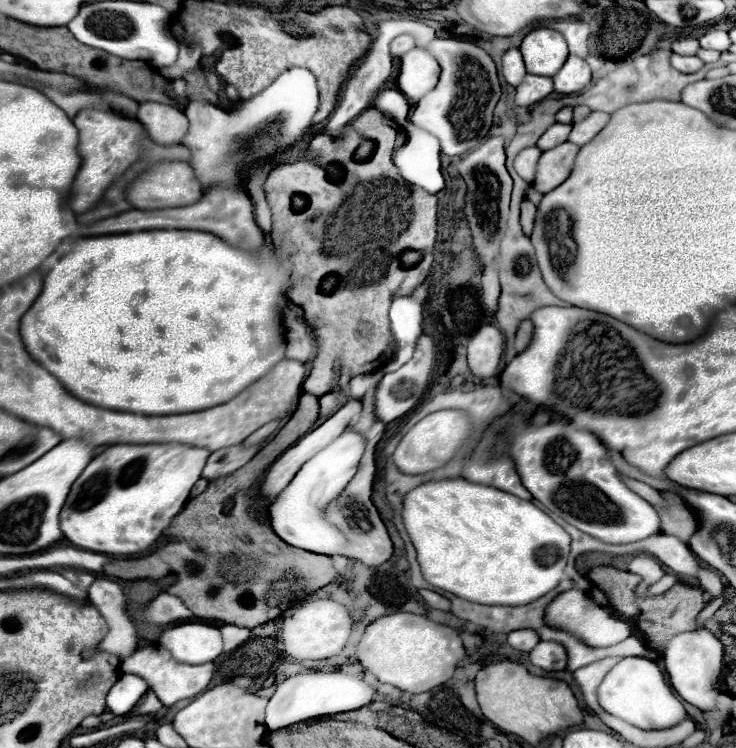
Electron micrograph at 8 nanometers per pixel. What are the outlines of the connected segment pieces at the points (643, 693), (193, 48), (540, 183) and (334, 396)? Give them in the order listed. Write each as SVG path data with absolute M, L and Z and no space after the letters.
M626 657L614 665L598 687L598 703L608 713L640 729L668 729L686 717L680 699L668 687L660 667L646 657Z
M180 43L180 57L176 61L176 65L172 67L166 67L166 75L168 79L180 79L184 77L186 71L190 69L196 69L198 63L200 63L200 57L202 57L202 49L198 45L188 45L188 43Z
M566 141L554 149L544 151L540 155L532 187L540 193L548 193L556 189L560 183L564 183L572 171L578 149L580 149L578 145L572 145L570 141Z
M336 391L326 393L324 397L320 397L320 415L318 415L318 417L322 419L322 417L330 415L330 413L332 413L332 409L336 409L336 407L338 407L340 397L342 397L342 393L336 393Z

